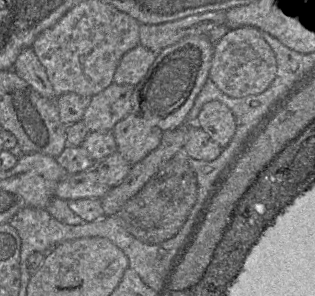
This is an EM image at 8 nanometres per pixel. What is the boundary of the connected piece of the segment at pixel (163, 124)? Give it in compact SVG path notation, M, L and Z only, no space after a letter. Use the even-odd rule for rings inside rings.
M206 34L183 37L162 49L146 75L134 86L129 113L111 130L117 152L131 165L153 151L165 132L185 124L196 97L209 77L215 44Z

